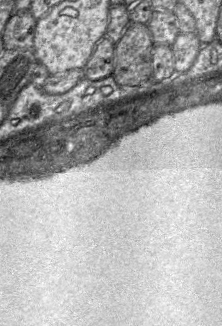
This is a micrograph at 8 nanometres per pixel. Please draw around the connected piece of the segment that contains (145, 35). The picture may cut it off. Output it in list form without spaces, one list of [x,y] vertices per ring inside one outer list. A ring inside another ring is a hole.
[[[130,22],[114,49],[113,77],[119,85],[137,86],[153,73],[153,47],[148,24]]]

